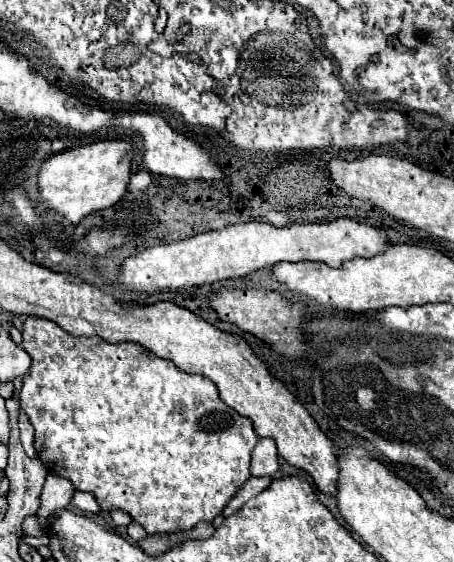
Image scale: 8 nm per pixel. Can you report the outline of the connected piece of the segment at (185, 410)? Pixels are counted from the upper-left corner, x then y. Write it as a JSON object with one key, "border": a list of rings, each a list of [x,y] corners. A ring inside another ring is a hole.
{"border":[[[38,317],[24,319],[22,347],[32,357],[32,365],[22,379],[24,385],[20,391],[20,405],[34,427],[34,433],[36,433],[34,447],[36,447],[38,459],[44,461],[44,467],[50,473],[68,479],[78,491],[92,493],[96,497],[102,513],[122,509],[136,523],[140,523],[146,529],[146,533],[150,533],[150,535],[152,533],[172,533],[176,529],[192,529],[198,521],[212,521],[216,515],[220,515],[222,509],[228,505],[228,501],[248,481],[250,453],[258,441],[258,435],[254,433],[250,419],[238,415],[234,409],[230,409],[226,403],[220,401],[218,389],[210,379],[202,377],[202,375],[184,373],[172,361],[154,355],[152,351],[144,349],[138,343],[106,343],[100,337],[74,337],[74,335],[62,331],[56,323],[52,323],[48,319],[38,319]]]}

